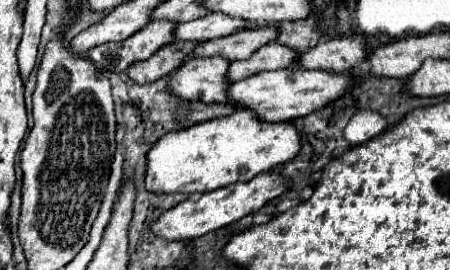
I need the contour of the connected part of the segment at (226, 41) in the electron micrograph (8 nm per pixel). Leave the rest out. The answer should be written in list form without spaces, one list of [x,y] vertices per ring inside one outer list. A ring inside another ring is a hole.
[[[264,26],[264,28],[256,28],[256,30],[242,30],[242,32],[236,32],[230,36],[202,42],[202,46],[198,46],[192,52],[192,56],[194,58],[224,56],[230,62],[246,60],[246,58],[250,58],[250,54],[254,50],[262,48],[268,42],[274,42],[278,38],[278,34],[280,34],[280,30],[272,28],[272,26]]]

